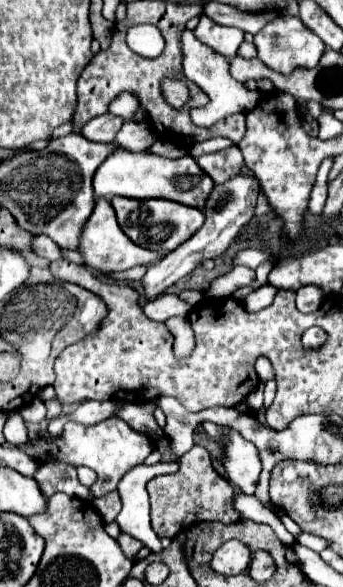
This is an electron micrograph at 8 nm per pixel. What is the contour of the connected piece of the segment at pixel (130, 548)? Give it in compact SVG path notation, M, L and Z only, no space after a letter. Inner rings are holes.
M121 533L121 535L117 537L117 543L119 543L119 547L123 549L125 557L131 559L131 561L135 561L135 557L137 557L137 561L139 561L139 559L145 559L145 557L151 553L151 551L141 551L145 545L143 545L141 541L133 539L133 537L127 535L127 533ZM139 551L141 551L141 555L137 555Z

